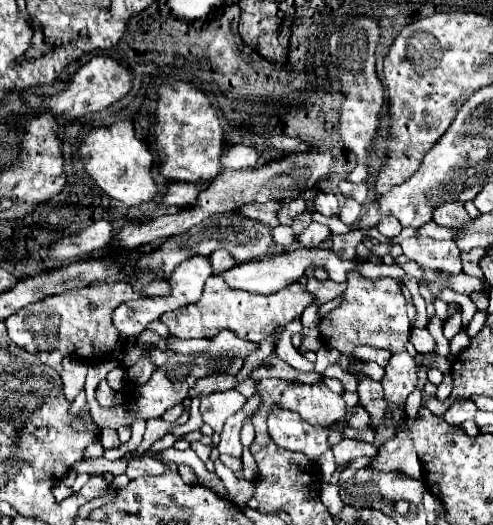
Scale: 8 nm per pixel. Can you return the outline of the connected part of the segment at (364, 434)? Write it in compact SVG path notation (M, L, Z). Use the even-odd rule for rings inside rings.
M362 406L348 410L348 424L344 426L344 436L364 442L376 442L376 430L370 426L370 416Z

